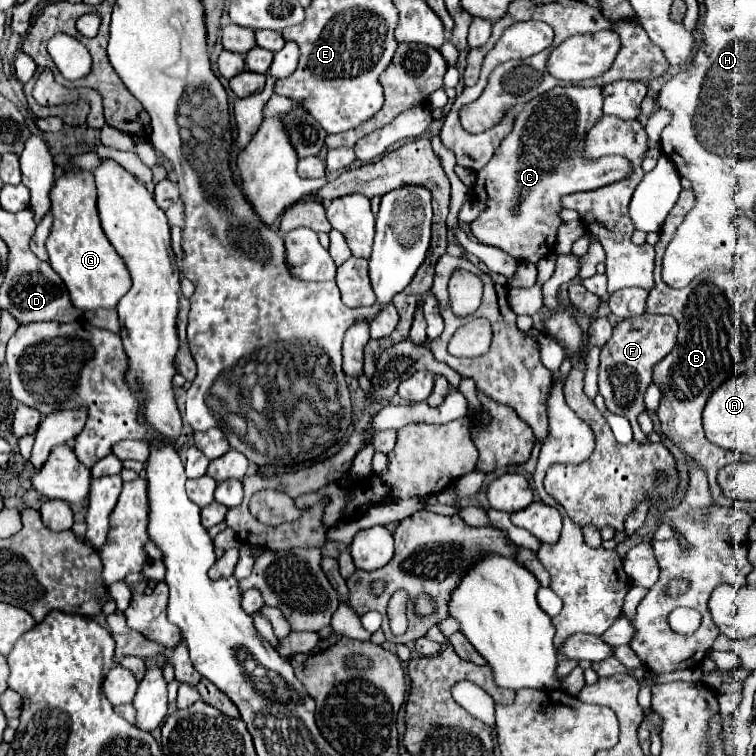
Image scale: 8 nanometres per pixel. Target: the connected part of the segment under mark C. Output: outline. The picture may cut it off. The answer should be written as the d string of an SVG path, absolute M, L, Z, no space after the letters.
M567 86L567 88L553 88L533 98L515 114L511 132L503 138L493 158L477 172L475 186L471 188L473 196L489 206L475 222L471 222L471 232L483 244L497 246L507 254L511 254L515 260L535 264L543 256L551 254L555 248L555 236L561 224L561 218L557 214L561 210L561 196L571 192L597 190L631 176L633 166L623 156L609 156L591 162L583 158L585 132L595 124L595 118L603 114L601 108L603 108L603 96L599 86L589 86L589 88Z

